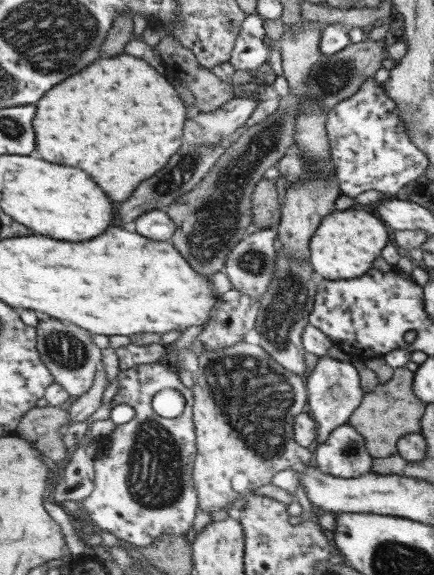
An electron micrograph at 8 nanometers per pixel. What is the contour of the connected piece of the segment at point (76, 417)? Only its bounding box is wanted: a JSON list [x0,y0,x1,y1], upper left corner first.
[69,366,109,425]

